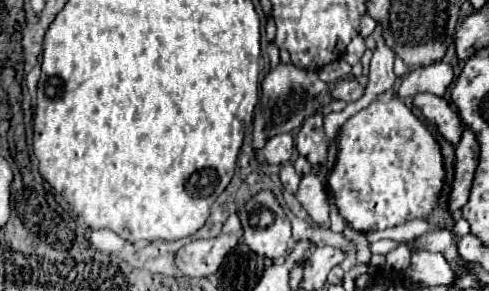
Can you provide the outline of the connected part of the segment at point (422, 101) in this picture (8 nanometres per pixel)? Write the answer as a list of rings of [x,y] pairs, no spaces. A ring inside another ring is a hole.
[[[419,93],[413,97],[413,105],[421,109],[425,119],[433,125],[437,125],[439,133],[449,141],[449,143],[459,143],[461,139],[461,119],[457,111],[451,109],[451,105],[433,93]]]

